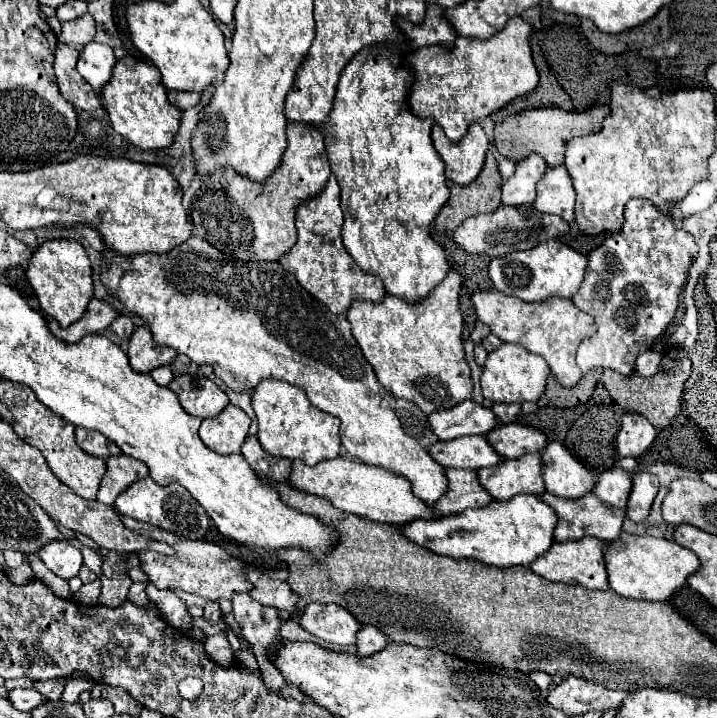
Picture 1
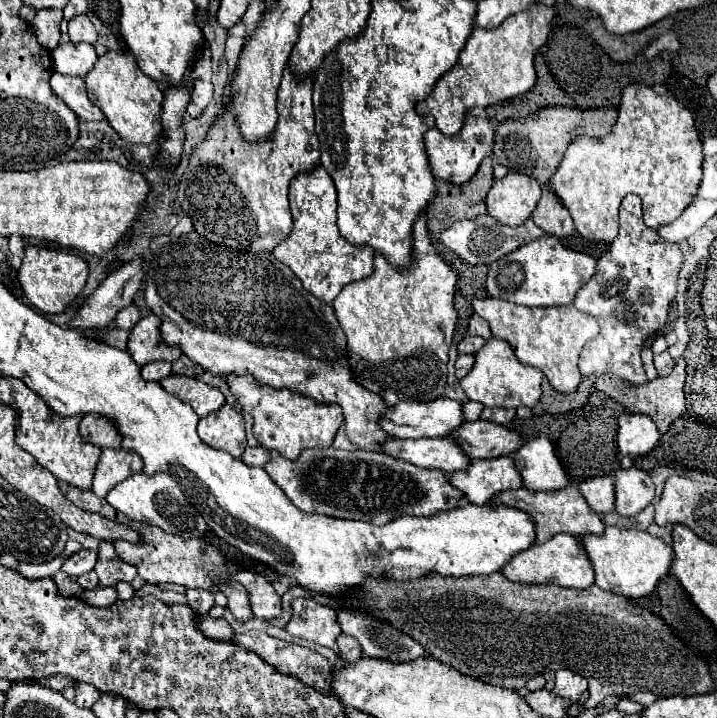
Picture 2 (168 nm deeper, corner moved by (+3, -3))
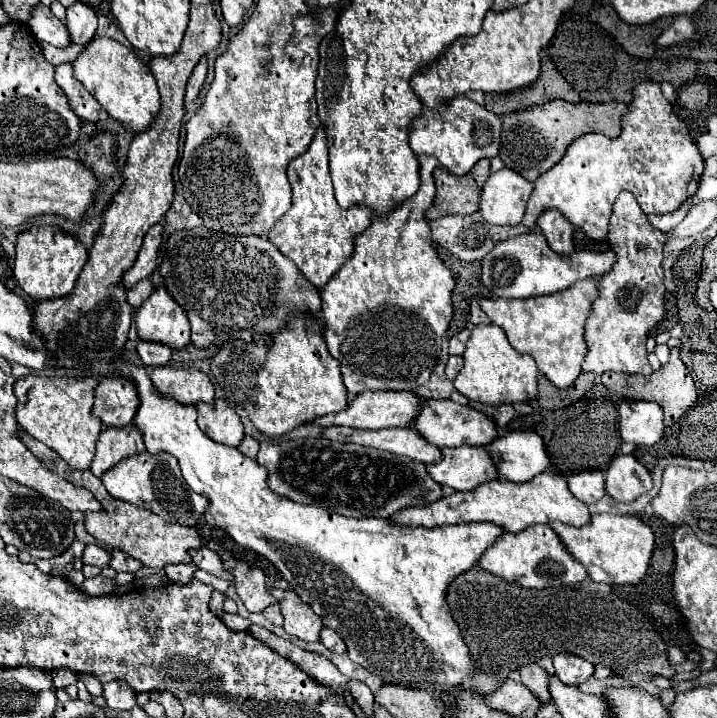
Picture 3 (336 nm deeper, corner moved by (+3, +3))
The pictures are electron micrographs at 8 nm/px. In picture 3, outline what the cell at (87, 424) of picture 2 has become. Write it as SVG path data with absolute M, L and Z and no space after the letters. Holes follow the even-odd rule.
M106 376L100 380L94 398L94 414L104 426L128 426L140 406L138 390L124 376Z

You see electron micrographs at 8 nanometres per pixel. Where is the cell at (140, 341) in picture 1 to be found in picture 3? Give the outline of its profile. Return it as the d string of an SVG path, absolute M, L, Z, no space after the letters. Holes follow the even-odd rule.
M158 286L136 310L136 328L142 340L162 342L170 348L190 344L188 316L164 286Z

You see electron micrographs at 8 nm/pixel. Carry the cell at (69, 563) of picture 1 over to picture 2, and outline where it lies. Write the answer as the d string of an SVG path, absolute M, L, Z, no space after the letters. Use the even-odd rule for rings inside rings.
M80 550L68 558L64 558L64 564L62 564L62 572L66 572L68 576L80 576L80 574L86 574L94 568L96 564L96 552L94 550Z

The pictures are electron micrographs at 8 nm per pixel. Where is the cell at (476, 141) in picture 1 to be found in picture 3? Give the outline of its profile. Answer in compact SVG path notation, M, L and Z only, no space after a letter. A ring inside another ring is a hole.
M466 96L450 98L444 106L422 108L422 114L410 124L410 148L416 156L434 156L438 162L456 176L468 174L468 170L482 158L494 158L500 148L502 118L492 114L484 106L472 102Z

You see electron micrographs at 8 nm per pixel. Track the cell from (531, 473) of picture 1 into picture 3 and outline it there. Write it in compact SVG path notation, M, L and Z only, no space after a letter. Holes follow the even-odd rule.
M458 446L440 448L442 458L438 462L426 464L426 472L438 482L454 490L474 490L476 486L496 480L496 468L488 460L488 452L480 446Z

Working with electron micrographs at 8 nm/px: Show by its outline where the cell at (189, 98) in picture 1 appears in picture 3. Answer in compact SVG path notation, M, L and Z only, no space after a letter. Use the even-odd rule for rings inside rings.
M202 56L200 62L196 64L190 80L188 80L188 86L186 86L186 100L184 100L184 102L186 102L186 108L192 108L192 106L194 106L196 96L198 96L202 84L204 84L204 78L206 78L206 70L208 70L208 66L206 66L206 56Z

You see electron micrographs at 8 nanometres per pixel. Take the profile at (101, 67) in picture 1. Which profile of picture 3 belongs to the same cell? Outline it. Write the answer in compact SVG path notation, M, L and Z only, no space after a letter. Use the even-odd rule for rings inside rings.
M38 2L32 8L30 20L28 20L28 28L30 28L30 32L34 34L34 38L38 42L48 42L48 44L58 46L58 48L64 48L64 46L70 44L66 26L42 2Z

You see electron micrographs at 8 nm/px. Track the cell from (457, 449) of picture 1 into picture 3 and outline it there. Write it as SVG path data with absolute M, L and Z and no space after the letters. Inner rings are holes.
M328 426L322 430L322 438L338 440L346 444L360 444L378 450L392 452L396 456L408 456L410 460L418 460L430 464L440 458L440 450L420 438L412 428L384 428L384 430L354 430L344 426Z

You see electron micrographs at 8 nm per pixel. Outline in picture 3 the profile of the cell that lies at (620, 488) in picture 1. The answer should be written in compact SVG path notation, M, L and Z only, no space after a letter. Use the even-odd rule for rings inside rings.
M586 470L586 472L572 474L568 478L568 488L578 500L582 500L584 504L592 504L606 494L604 492L604 474L598 470Z

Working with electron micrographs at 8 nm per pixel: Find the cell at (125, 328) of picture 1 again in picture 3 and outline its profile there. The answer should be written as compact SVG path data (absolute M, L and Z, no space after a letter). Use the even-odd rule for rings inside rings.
M144 278L140 282L136 282L130 290L128 290L128 302L134 308L140 308L140 304L152 294L152 278Z

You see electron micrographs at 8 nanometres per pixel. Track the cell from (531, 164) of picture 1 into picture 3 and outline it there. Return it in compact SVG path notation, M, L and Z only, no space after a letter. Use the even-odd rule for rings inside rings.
M504 168L490 174L480 194L480 214L488 224L516 226L520 224L526 200L532 194L532 184L520 174Z

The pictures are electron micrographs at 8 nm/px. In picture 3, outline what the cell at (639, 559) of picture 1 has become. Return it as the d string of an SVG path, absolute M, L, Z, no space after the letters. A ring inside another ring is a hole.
M592 514L590 522L580 528L574 528L562 522L552 522L550 528L556 532L564 548L570 552L570 556L576 558L580 564L584 564L588 576L594 582L606 582L610 586L638 584L646 576L646 570L654 552L654 534L650 526L646 526L638 516Z

